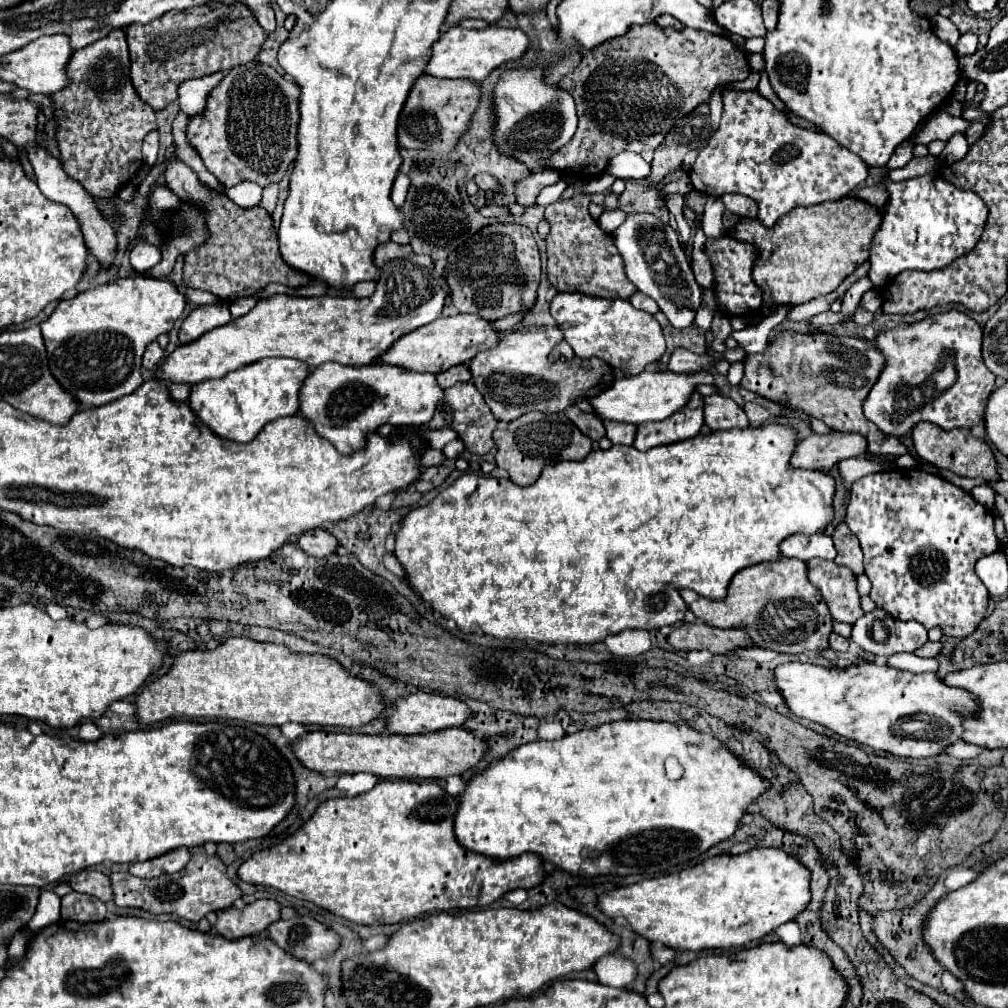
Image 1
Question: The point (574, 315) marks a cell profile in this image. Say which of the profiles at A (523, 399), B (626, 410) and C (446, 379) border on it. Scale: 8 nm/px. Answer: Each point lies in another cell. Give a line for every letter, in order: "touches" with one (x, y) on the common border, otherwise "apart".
A: touches (560, 330)
B: touches (638, 373)
C: apart

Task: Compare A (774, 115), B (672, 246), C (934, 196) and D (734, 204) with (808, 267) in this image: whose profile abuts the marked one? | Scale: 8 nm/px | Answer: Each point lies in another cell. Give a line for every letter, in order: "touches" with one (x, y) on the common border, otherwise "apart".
A: touches (798, 207)
B: apart
C: touches (873, 237)
D: touches (749, 217)

